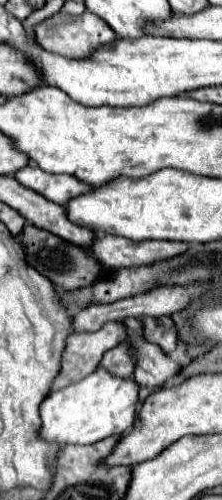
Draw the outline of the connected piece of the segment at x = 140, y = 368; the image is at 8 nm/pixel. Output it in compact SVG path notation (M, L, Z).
M133 336L133 340L127 340L133 346L133 352L137 356L135 366L135 380L141 386L147 388L161 388L167 380L175 378L181 372L179 362L171 360L157 344L151 344L143 340L141 336Z

